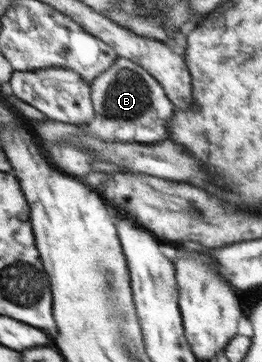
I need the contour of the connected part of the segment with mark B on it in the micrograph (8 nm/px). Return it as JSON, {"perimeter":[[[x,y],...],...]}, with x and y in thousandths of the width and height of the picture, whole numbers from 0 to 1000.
{"perimeter":[[[458,157],[424,193],[363,218],[351,240],[359,243],[359,285],[374,315],[363,331],[309,348],[347,376],[408,390],[531,398],[592,398],[645,381],[645,337],[672,312],[668,293],[637,273],[615,232],[542,182],[515,177],[504,166]]]}

